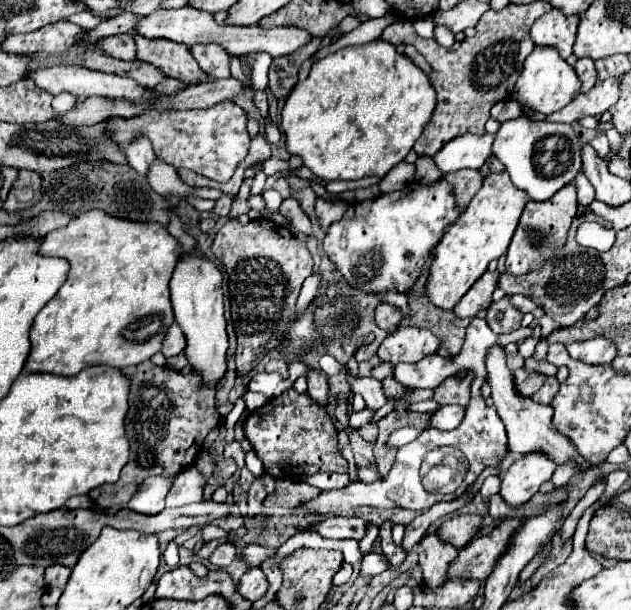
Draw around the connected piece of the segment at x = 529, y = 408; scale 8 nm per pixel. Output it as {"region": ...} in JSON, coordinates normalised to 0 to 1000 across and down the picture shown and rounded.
{"region":[[[780,567],[780,574],[770,584],[770,626],[780,636],[780,659],[783,669],[789,672],[802,708],[805,708],[805,738],[818,741],[818,744],[834,744],[834,741],[865,741],[881,761],[894,761],[897,754],[913,754],[922,770],[932,767],[935,761],[910,738],[910,731],[900,725],[897,715],[884,711],[884,705],[875,695],[875,666],[862,666],[846,659],[843,652],[830,652],[824,643],[818,643],[818,630],[815,630],[815,613],[808,610],[805,597],[802,597],[802,577],[796,567]]]}

